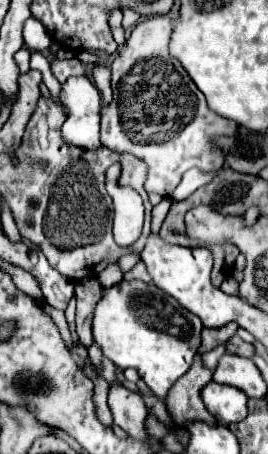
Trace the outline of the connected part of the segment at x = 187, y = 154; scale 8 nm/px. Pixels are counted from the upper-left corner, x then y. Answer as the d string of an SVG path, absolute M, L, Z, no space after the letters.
M150 16L136 24L124 48L118 50L118 56L112 62L112 102L102 106L100 110L100 142L116 152L130 152L142 158L148 164L148 180L146 192L156 192L168 198L174 188L180 184L182 174L188 168L200 168L204 172L218 170L224 164L224 150L216 144L218 136L238 136L238 124L226 118L216 116L208 104L204 94L190 80L186 70L174 60L168 52L168 42L172 34L174 22L168 16Z

